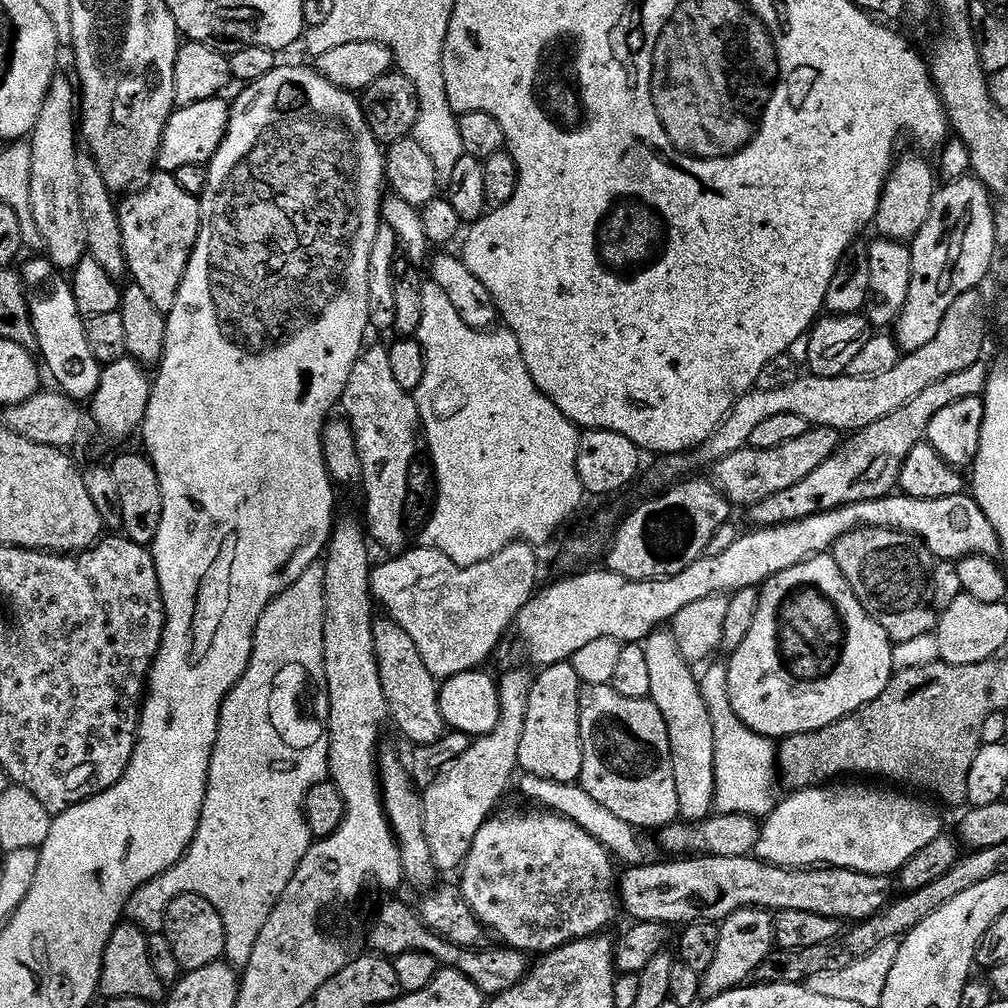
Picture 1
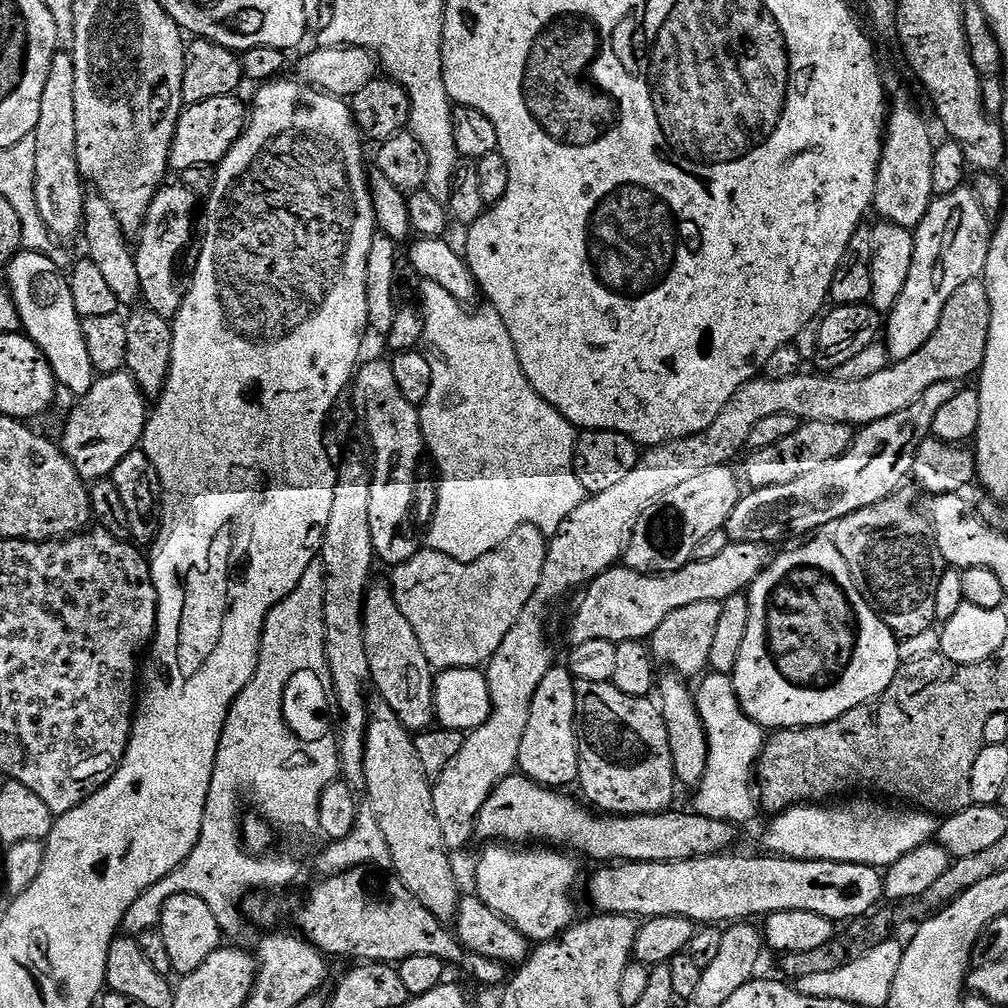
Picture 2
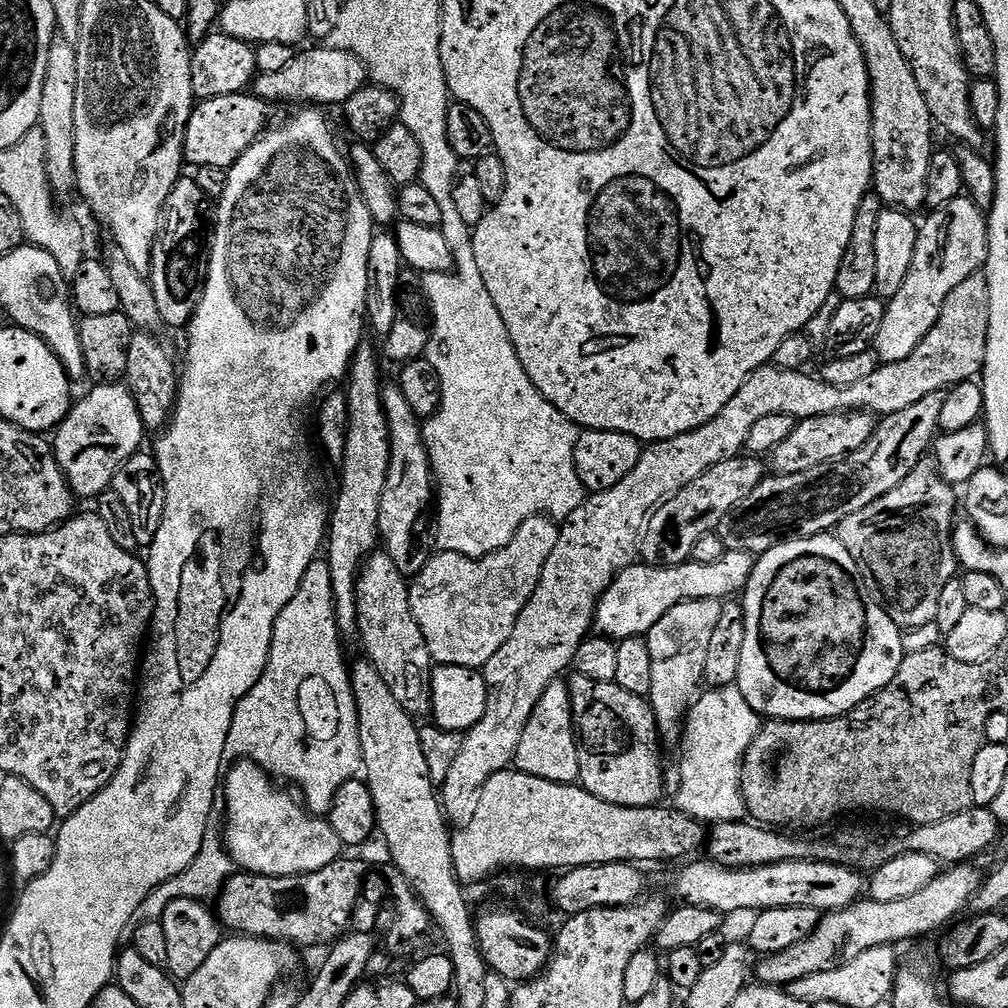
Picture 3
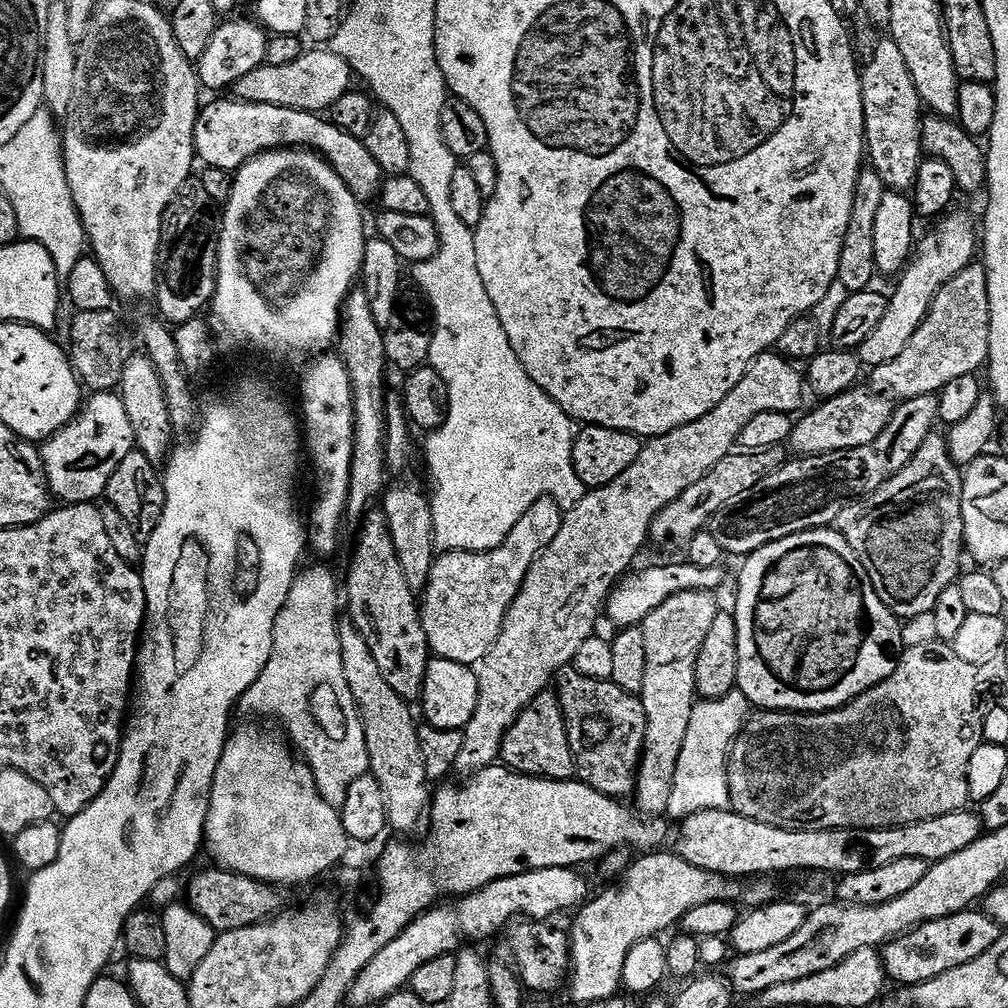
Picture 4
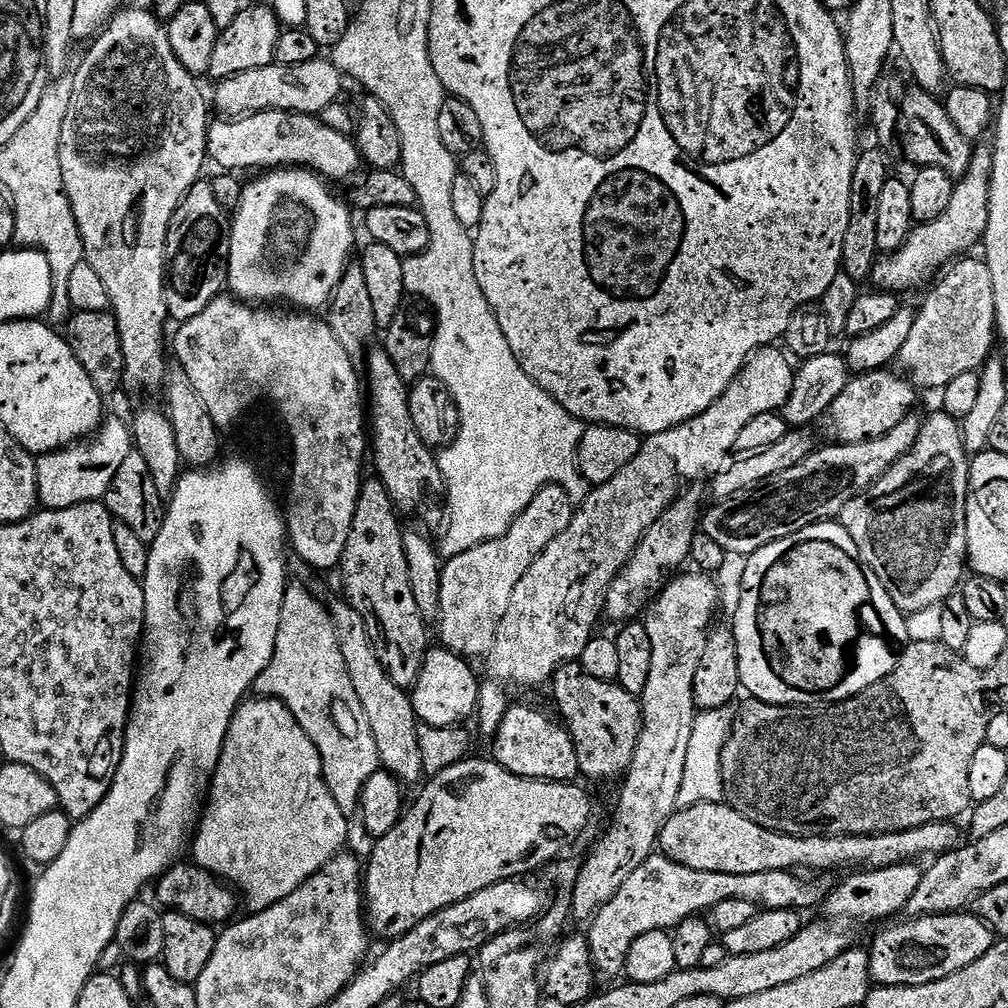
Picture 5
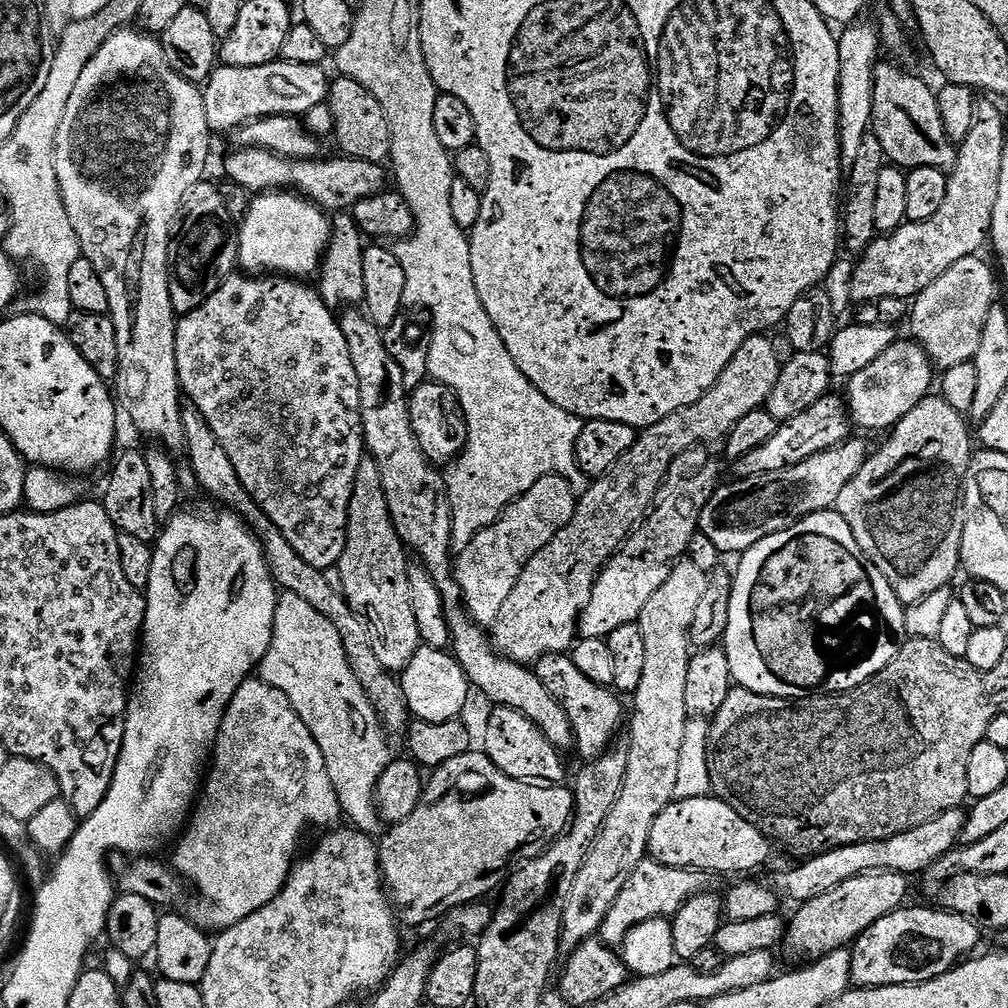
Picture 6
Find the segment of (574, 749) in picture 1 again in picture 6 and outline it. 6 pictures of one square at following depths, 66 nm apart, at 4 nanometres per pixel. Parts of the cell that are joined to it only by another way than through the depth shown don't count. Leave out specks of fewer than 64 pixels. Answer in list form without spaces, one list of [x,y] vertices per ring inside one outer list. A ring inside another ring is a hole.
[[[496,706],[491,711],[484,724],[482,744],[482,751],[488,755],[490,762],[494,762],[494,766],[498,766],[502,774],[515,780],[560,784],[564,776],[561,749],[554,747],[550,738],[546,738],[546,734],[542,734],[542,730],[538,730],[538,726],[530,722],[530,718],[518,714],[518,710]]]

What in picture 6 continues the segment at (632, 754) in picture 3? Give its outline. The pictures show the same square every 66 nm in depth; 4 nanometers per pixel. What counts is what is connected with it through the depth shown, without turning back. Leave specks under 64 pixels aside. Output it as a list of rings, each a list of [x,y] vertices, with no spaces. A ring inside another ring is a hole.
[[[562,652],[546,654],[537,660],[534,671],[537,678],[546,686],[546,690],[550,690],[558,706],[566,710],[576,739],[574,748],[575,751],[580,751],[581,761],[597,760],[612,747],[617,739],[616,731],[619,730],[620,723],[623,720],[625,723],[626,712],[624,716],[624,708],[620,705],[621,697],[611,687],[590,682],[586,674],[582,674],[582,670],[574,666],[571,655]]]

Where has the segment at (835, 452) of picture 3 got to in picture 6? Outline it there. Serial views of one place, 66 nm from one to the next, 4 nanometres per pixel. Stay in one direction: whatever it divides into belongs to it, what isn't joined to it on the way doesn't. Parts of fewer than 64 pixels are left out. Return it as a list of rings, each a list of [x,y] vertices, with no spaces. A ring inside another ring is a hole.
[[[911,338],[897,339],[875,362],[870,362],[866,370],[858,370],[848,381],[846,403],[850,419],[857,429],[880,432],[896,427],[898,421],[906,418],[914,406],[918,406],[934,388],[934,365],[924,353],[924,347]]]

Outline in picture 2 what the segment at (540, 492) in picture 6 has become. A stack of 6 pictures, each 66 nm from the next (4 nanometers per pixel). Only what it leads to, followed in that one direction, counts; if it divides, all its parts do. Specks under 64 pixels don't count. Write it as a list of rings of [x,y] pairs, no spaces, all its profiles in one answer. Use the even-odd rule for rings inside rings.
[[[527,524],[518,526],[518,530],[502,542],[502,546],[469,564],[458,562],[441,552],[421,550],[410,562],[391,569],[390,587],[398,602],[398,610],[402,610],[402,614],[406,614],[406,622],[414,626],[418,642],[422,642],[422,654],[426,654],[433,669],[480,668],[487,665],[498,646],[502,646],[502,638],[510,634],[514,622],[518,622],[522,610],[538,590],[549,543],[549,537],[543,536],[534,525]]]

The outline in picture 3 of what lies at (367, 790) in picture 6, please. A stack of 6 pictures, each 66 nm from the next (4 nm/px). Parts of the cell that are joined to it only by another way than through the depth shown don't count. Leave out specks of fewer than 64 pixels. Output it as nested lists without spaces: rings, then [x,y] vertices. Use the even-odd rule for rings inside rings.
[[[317,558],[306,570],[298,594],[286,602],[286,610],[282,610],[274,622],[266,670],[256,685],[238,702],[224,751],[229,761],[253,760],[277,781],[293,780],[300,787],[299,795],[303,803],[314,816],[328,813],[334,802],[334,794],[342,790],[347,780],[357,779],[364,763],[352,678],[349,665],[344,665],[340,639],[342,633],[336,625],[330,566],[327,559]]]

